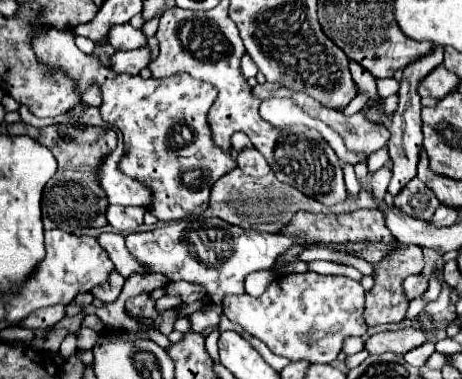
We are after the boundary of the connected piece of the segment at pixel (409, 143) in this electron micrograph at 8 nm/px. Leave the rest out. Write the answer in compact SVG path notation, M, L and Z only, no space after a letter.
M435 46L427 56L411 62L405 66L403 70L403 80L401 80L401 90L399 90L399 108L391 118L391 138L387 142L389 146L389 154L391 154L391 170L393 170L393 178L389 182L389 192L393 196L397 196L397 192L417 176L417 162L419 162L419 154L423 148L423 134L421 134L421 96L417 94L417 86L419 82L439 64L443 64L443 46Z

